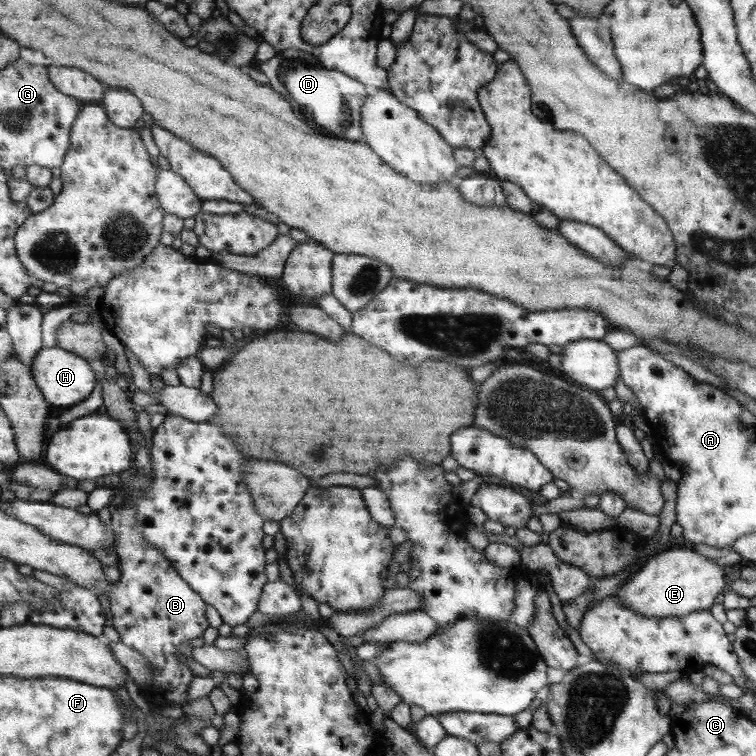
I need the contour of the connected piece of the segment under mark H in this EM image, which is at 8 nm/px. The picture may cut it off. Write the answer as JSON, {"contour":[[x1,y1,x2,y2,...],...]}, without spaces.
{"contour":[[44,347,35,360,33,373,48,402,55,406,74,406,86,400,96,386,97,374,88,366,88,360,75,352,64,350,64,347]]}

